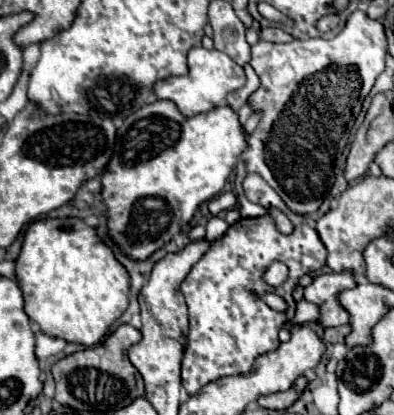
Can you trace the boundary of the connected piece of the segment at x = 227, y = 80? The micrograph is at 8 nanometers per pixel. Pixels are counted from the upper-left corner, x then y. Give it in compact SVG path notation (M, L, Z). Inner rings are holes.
M204 47L190 49L188 67L190 67L190 71L186 75L156 81L154 89L152 89L156 99L168 99L168 101L176 103L178 111L184 117L194 117L198 113L208 113L214 107L224 105L226 95L240 89L246 83L244 69L240 65L236 65L226 53L216 51L216 49L204 49Z

